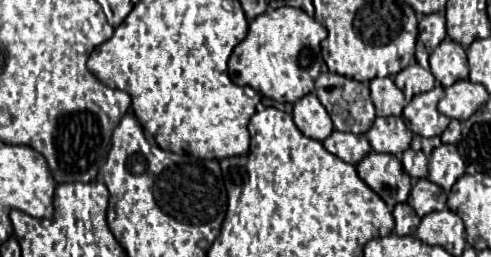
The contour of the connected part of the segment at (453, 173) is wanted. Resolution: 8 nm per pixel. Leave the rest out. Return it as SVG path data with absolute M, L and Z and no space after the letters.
M439 145L429 157L429 181L437 183L445 191L466 172L466 163L461 159L455 145Z

